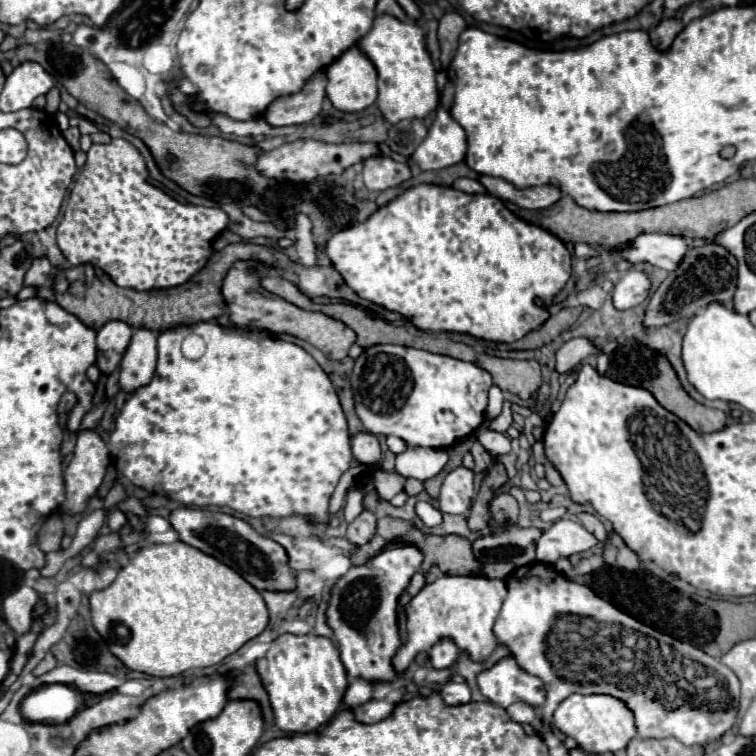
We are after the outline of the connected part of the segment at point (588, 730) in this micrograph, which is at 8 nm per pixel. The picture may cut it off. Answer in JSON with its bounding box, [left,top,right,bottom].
[553,695,635,755]

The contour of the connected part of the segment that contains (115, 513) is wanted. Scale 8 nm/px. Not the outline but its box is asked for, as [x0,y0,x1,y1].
[107,509,127,531]

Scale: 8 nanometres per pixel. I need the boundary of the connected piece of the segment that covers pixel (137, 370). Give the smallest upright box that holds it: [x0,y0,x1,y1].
[119,329,157,393]

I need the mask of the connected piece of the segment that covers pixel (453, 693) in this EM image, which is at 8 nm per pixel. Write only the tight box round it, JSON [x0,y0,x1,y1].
[441,681,471,705]

